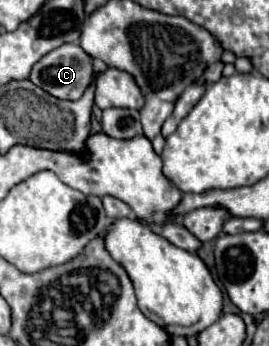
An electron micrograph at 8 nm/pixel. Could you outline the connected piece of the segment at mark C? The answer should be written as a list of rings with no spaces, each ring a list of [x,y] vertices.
[[[65,43],[57,51],[41,57],[29,77],[35,85],[57,99],[79,99],[93,81],[91,57],[75,43]]]

